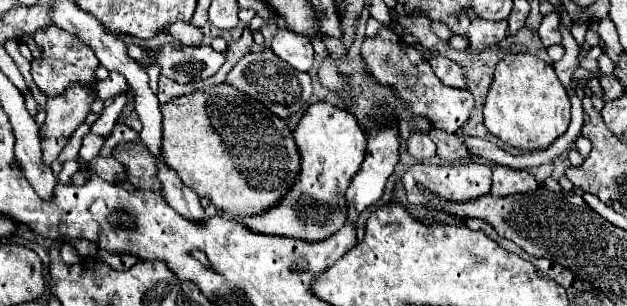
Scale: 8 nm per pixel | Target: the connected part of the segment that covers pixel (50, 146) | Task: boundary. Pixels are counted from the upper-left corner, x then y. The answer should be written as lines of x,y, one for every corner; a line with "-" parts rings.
93,78
91,82
73,82
69,90
65,90
65,94
49,98
47,120
41,126
41,144
45,162
51,164
59,156
69,136
91,114
97,82
99,82
97,78

